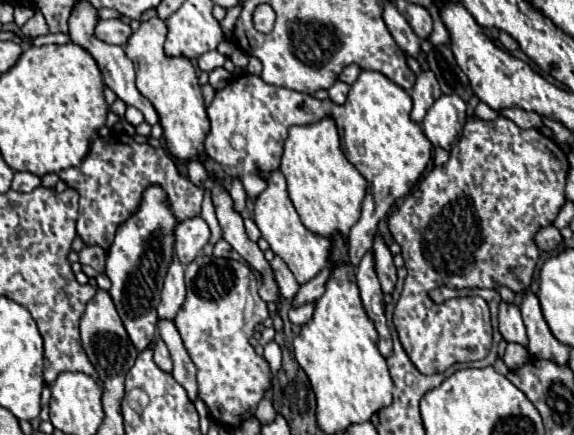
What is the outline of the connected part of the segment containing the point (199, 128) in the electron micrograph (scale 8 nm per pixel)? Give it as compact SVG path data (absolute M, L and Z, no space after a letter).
M158 16L154 20L142 22L140 28L130 34L124 52L136 66L138 90L154 104L160 116L160 126L164 130L170 154L182 162L188 162L192 156L204 156L202 142L210 130L210 122L192 62L188 58L170 58L164 54L166 32L166 22Z

